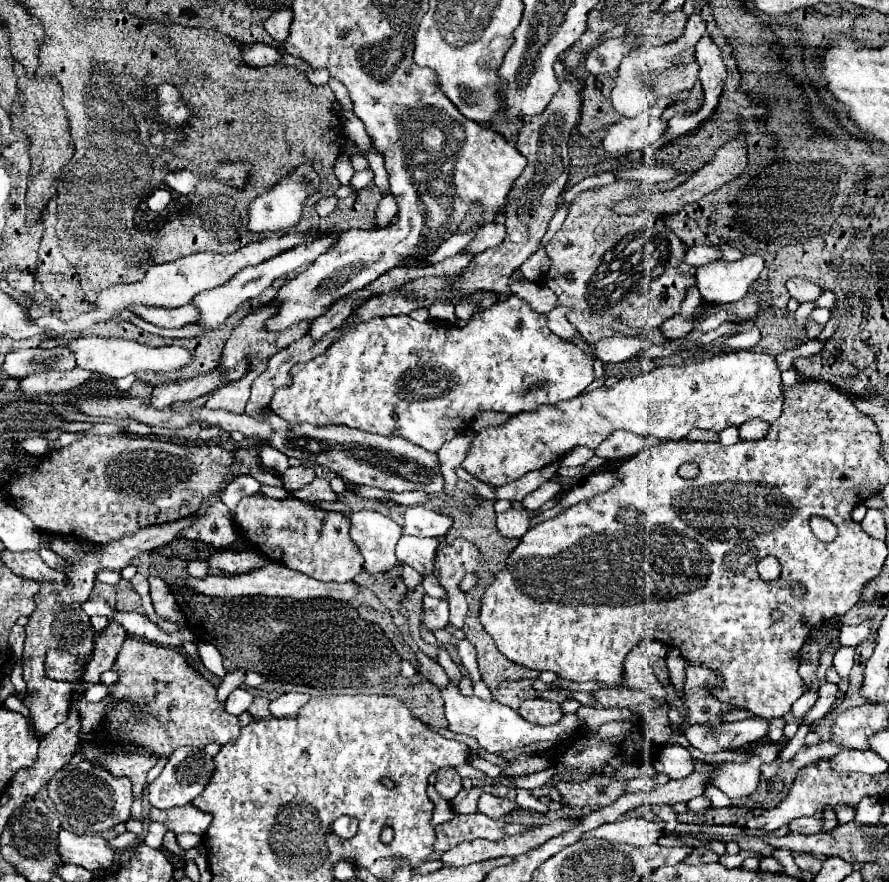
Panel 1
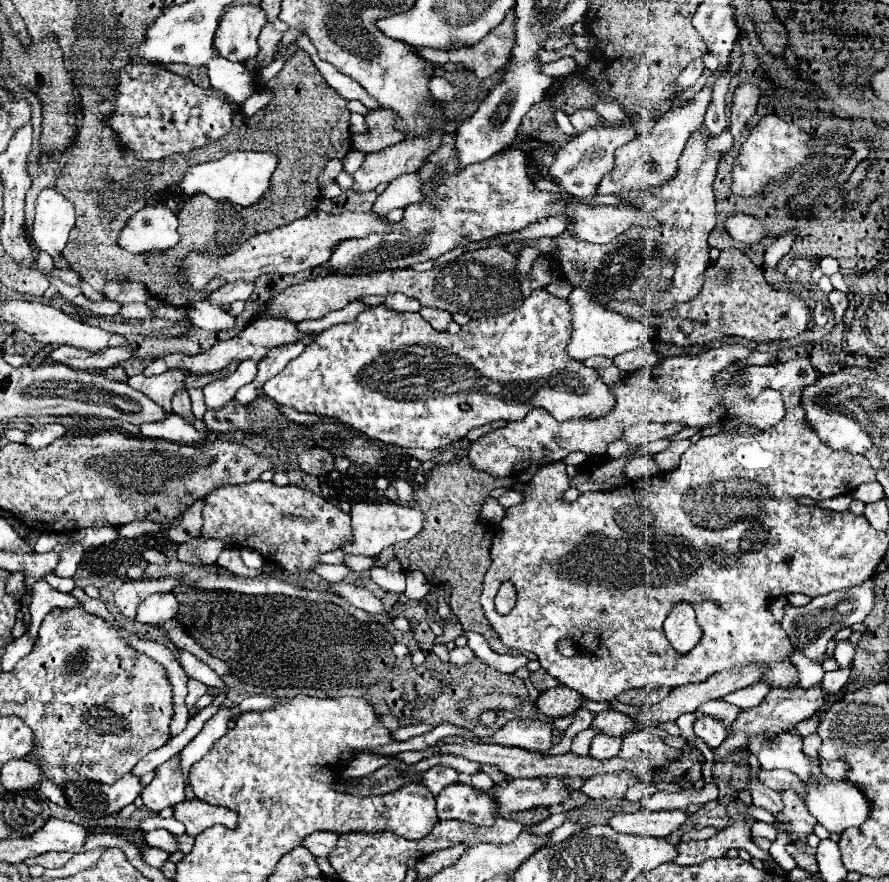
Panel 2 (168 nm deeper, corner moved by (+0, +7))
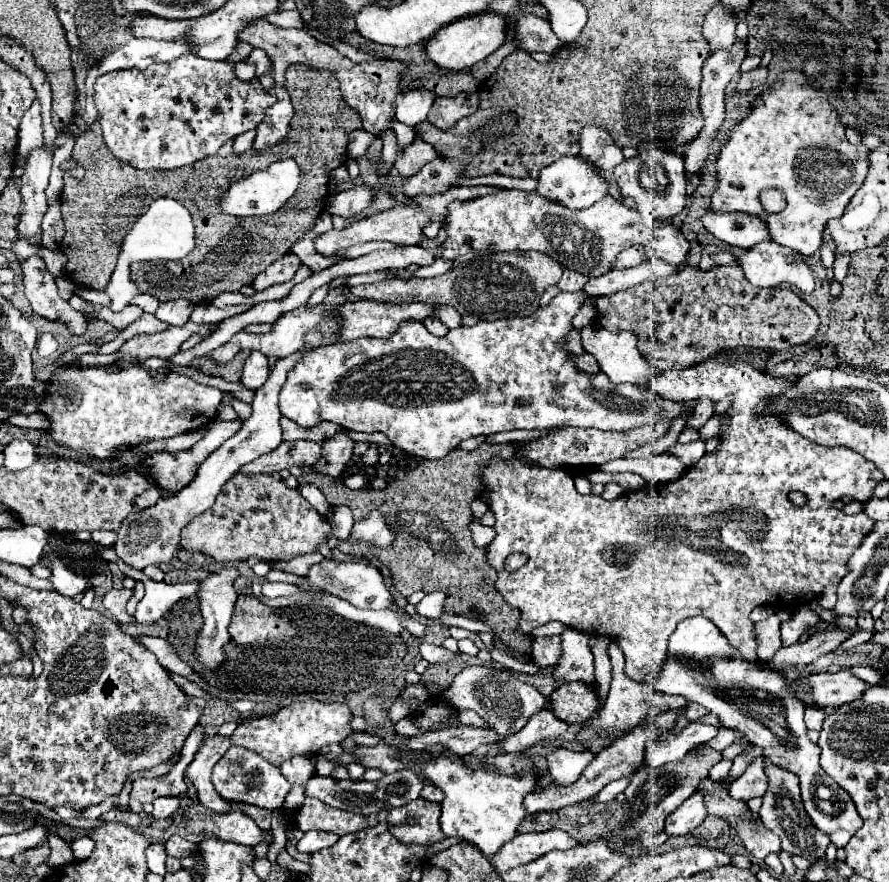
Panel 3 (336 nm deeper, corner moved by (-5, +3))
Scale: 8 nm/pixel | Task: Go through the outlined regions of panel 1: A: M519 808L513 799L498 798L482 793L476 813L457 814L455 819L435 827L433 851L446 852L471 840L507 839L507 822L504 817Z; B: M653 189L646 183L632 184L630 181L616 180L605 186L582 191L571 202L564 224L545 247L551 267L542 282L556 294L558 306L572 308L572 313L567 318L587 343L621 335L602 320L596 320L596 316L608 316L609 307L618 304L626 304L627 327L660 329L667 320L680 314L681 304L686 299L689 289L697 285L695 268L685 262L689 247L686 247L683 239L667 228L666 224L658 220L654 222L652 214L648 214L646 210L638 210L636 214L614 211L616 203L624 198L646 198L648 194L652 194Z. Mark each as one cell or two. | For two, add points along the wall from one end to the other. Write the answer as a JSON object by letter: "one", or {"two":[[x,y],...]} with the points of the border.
{"A":{"two":[[477,811],[492,817],[503,817]]},"B":"one"}

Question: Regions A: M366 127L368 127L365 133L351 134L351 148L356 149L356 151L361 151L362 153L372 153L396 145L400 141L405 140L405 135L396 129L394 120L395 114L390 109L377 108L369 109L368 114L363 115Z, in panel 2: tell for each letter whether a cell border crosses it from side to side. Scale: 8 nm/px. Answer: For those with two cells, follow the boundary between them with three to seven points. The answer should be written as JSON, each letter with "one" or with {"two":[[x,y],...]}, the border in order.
{"A":"one"}

